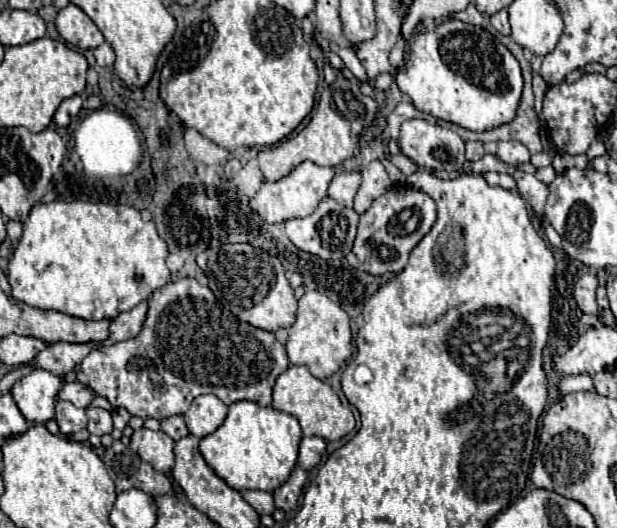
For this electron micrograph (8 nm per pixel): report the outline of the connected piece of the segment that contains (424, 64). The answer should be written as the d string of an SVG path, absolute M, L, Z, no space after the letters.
M448 19L434 31L418 31L412 41L412 51L406 55L404 65L398 69L396 83L402 93L406 93L418 111L430 113L436 119L460 125L470 131L488 131L516 117L522 95L522 73L516 57L496 41L488 31L462 23L458 19Z

